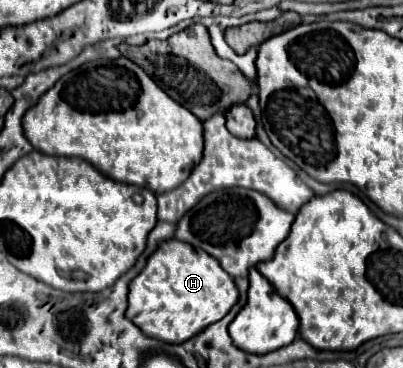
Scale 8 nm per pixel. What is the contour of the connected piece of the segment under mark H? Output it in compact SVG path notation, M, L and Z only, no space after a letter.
M168 239L158 245L142 273L132 281L126 317L148 337L164 343L184 343L220 321L236 301L238 289L214 257L178 239Z

